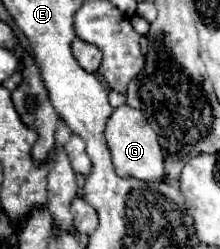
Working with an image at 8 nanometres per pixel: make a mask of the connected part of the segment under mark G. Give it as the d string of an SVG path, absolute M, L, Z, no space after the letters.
M120 106L112 112L108 124L106 124L106 142L112 154L112 164L116 168L116 174L120 176L132 176L138 180L160 180L164 174L164 158L158 144L158 136L152 130L152 126L144 120L142 112L130 106Z

